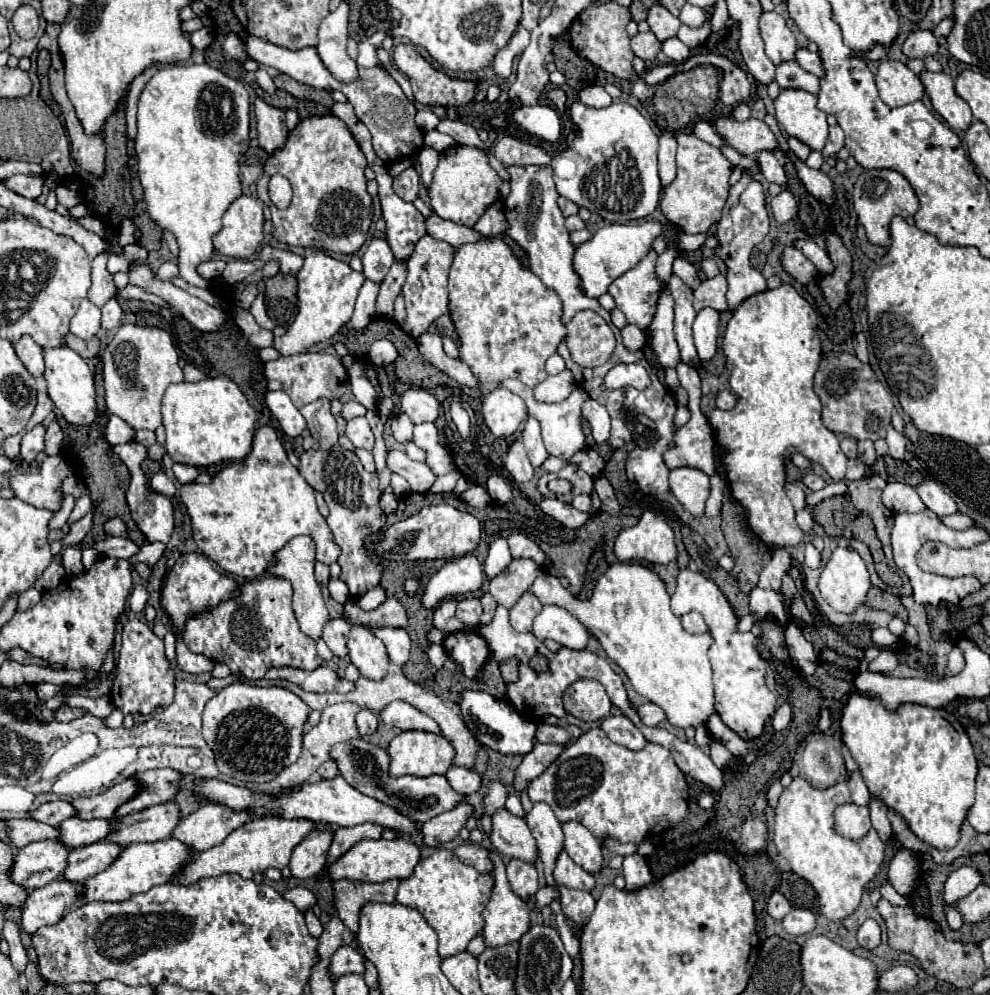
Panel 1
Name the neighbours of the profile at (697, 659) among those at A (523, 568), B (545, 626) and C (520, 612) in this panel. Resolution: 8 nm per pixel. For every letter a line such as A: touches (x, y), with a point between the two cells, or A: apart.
A: touches (534, 581)
B: touches (571, 614)
C: touches (536, 597)

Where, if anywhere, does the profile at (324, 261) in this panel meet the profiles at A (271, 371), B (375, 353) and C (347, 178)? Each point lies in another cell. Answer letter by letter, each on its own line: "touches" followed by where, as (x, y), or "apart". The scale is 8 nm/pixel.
A: touches (293, 354)
B: apart
C: touches (320, 250)

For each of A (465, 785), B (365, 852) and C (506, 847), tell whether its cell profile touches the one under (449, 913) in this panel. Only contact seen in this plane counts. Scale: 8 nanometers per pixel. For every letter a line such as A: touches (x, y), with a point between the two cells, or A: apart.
A: apart
B: touches (413, 870)
C: apart

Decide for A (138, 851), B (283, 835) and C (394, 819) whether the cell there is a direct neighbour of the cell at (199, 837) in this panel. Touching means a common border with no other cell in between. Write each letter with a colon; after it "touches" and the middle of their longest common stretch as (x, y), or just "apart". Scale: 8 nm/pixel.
A: touches (183, 843)
B: touches (225, 838)
C: touches (231, 807)

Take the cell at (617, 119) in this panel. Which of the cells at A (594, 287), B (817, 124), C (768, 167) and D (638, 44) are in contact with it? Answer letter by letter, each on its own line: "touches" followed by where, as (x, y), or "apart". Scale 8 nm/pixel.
A: touches (625, 221)
B: apart
C: apart
D: apart

